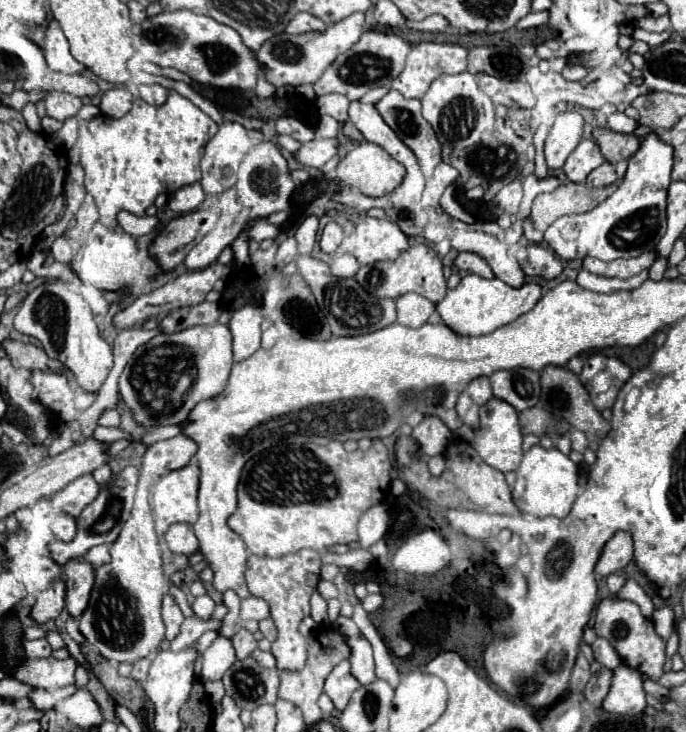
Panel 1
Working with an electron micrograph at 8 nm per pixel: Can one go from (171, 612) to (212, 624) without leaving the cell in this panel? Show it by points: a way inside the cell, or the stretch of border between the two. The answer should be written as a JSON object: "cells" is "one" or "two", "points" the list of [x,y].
{"cells":"two","points":[[172,641],[178,636],[178,633],[180,632],[180,627],[182,626],[182,623],[185,621],[185,618]]}

